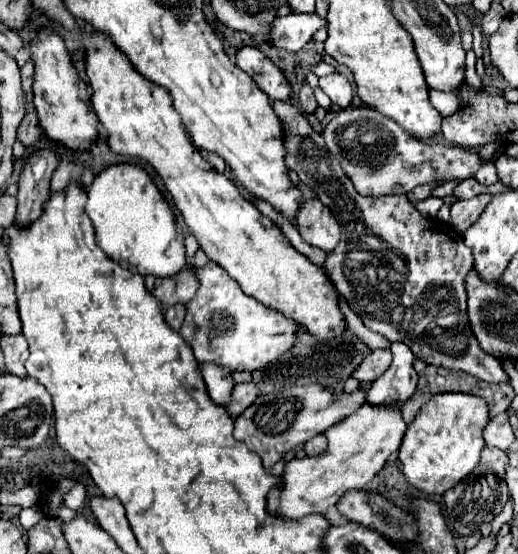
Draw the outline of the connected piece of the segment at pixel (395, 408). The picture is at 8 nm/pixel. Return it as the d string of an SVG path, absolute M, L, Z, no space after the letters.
M392 401L388 405L364 403L344 421L324 431L328 437L328 449L316 457L292 459L284 469L284 489L268 495L268 509L284 519L300 519L310 513L326 513L336 505L340 497L350 489L362 489L384 467L388 457L400 449L402 431L402 403Z

